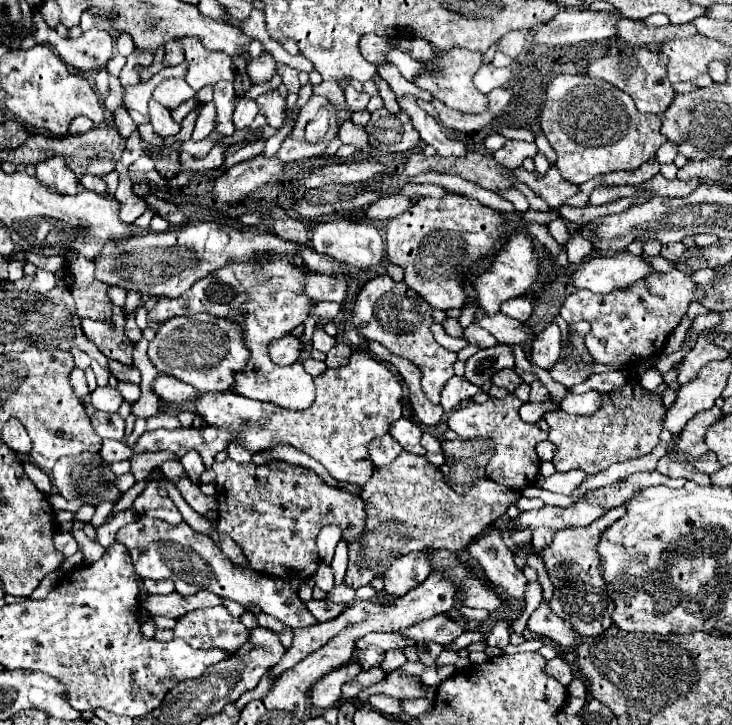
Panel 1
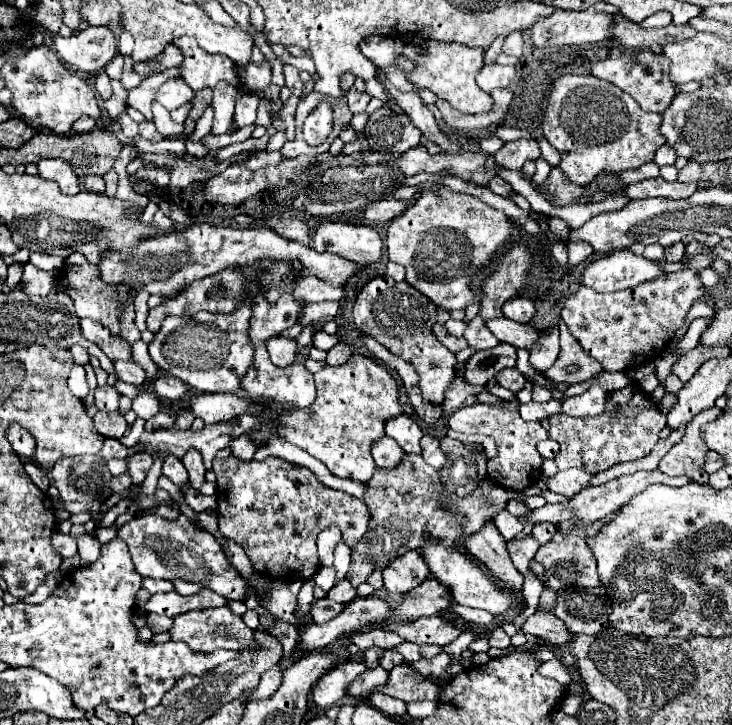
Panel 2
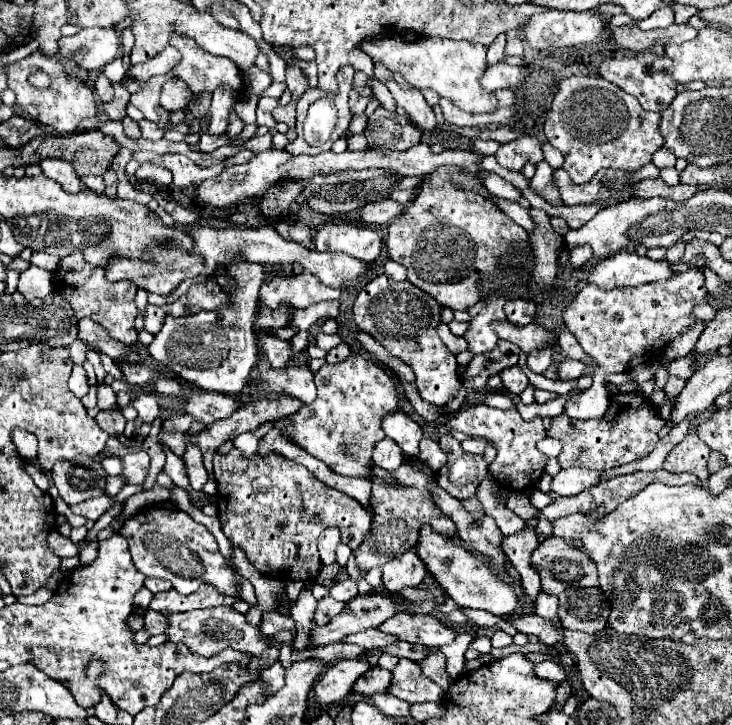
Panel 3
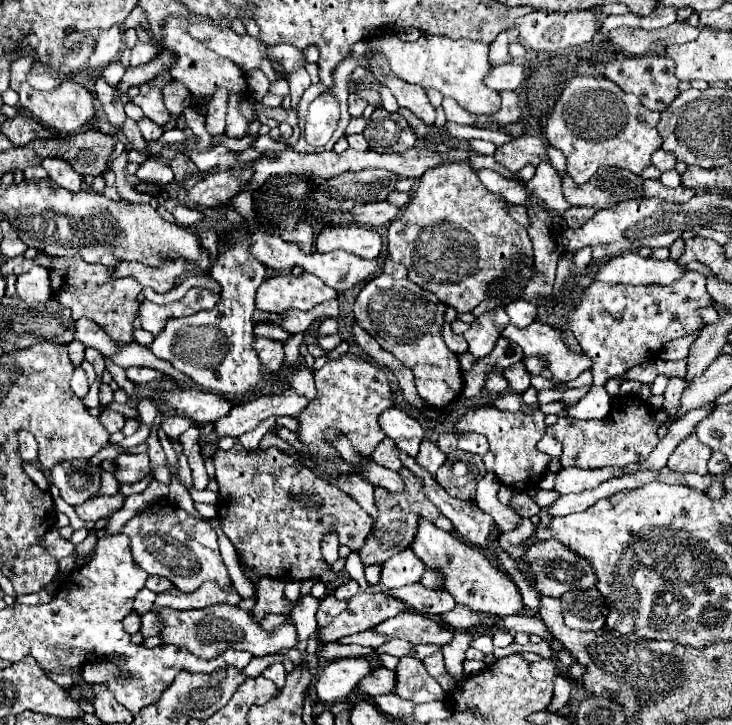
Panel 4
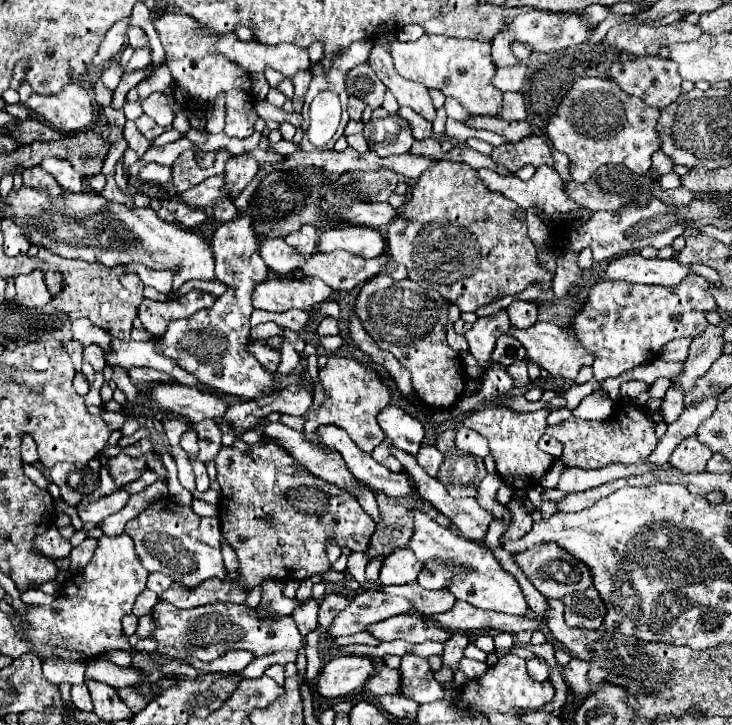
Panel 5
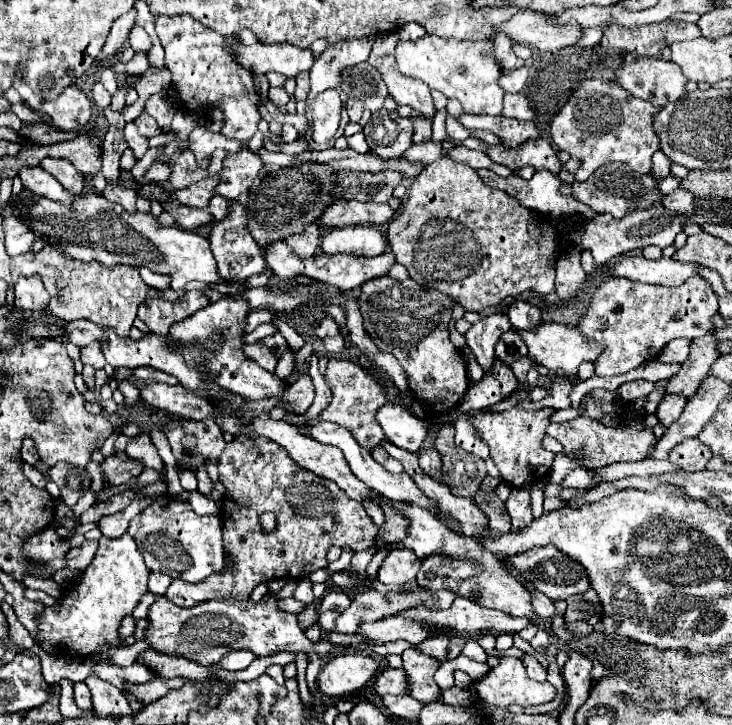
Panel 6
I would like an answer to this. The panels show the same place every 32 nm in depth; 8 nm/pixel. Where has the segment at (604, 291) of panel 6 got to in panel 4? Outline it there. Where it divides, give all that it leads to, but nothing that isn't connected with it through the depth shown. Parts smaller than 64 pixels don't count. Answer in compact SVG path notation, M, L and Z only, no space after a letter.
M686 270L672 284L648 284L648 286L616 286L604 288L604 284L590 284L580 300L568 308L568 328L576 336L584 354L592 358L594 384L586 396L576 404L568 406L566 412L580 420L602 420L608 416L612 398L606 398L604 384L612 376L620 376L626 370L656 360L656 352L664 348L666 342L686 336L698 328L704 328L698 308L712 306L712 298L706 290L706 276L700 272Z

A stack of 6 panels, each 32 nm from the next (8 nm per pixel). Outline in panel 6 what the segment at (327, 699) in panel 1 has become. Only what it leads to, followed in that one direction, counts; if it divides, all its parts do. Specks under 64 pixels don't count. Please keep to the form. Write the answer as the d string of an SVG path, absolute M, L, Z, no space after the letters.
M338 654L322 668L322 676L318 676L318 690L326 696L344 696L366 682L370 682L378 672L378 662L370 656L362 654Z

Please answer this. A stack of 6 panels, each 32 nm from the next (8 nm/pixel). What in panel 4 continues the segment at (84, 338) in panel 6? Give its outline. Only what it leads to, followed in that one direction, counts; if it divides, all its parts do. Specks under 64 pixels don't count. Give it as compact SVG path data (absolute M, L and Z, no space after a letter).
M88 318L76 320L76 340L80 340L84 346L100 350L104 356L114 356L118 352L118 344Z

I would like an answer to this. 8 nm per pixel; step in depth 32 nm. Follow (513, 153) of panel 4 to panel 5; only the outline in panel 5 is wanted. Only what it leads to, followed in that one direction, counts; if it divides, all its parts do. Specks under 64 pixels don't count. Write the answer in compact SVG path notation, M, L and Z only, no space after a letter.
M526 136L524 140L518 140L514 144L502 144L502 146L494 148L492 160L506 166L512 174L526 164L532 164L532 166L548 164L548 166L552 166L550 146L540 136Z

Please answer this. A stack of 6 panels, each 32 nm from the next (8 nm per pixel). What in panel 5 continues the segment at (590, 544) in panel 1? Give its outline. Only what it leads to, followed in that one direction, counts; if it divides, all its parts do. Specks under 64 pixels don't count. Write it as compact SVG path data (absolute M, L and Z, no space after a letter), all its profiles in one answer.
M556 542L536 544L530 546L526 552L516 556L518 566L524 570L528 580L534 584L538 592L542 592L546 598L564 598L572 592L584 592L592 586L592 574L584 562L570 556L566 550L562 550Z

